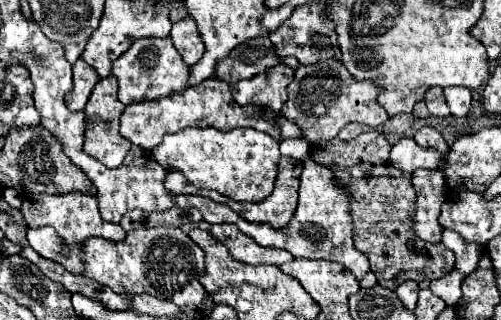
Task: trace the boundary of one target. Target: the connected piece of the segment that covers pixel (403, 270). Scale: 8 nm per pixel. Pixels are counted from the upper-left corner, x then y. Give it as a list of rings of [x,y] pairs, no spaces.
[[[369,130],[357,138],[345,142],[339,138],[313,144],[311,156],[341,176],[341,182],[353,194],[353,238],[361,252],[369,256],[371,270],[381,286],[393,290],[405,280],[437,280],[455,268],[455,254],[441,242],[425,242],[413,232],[417,194],[411,182],[411,174],[393,168],[389,162],[392,146],[385,134]]]

